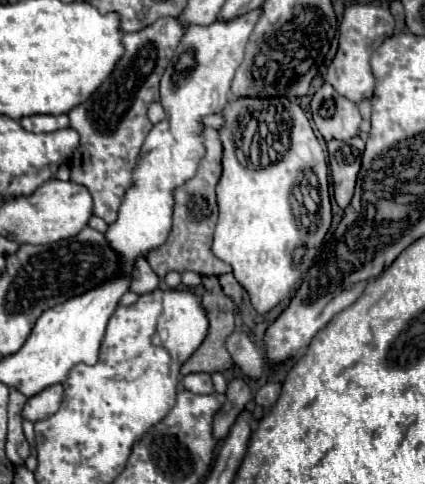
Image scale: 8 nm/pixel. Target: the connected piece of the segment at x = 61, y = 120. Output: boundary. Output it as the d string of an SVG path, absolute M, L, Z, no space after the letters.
M31 115L31 117L23 117L19 123L23 125L23 129L31 133L53 133L69 127L69 117L67 115Z

